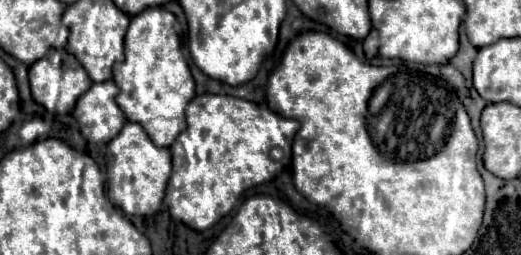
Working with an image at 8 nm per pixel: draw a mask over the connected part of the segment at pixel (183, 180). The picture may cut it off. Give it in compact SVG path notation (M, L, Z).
M196 92L185 110L185 116L187 128L169 148L173 156L173 174L167 182L165 204L175 220L193 230L205 230L227 216L247 188L271 180L271 148L279 146L289 160L299 122L283 118L267 106L243 98L221 94L198 95Z

